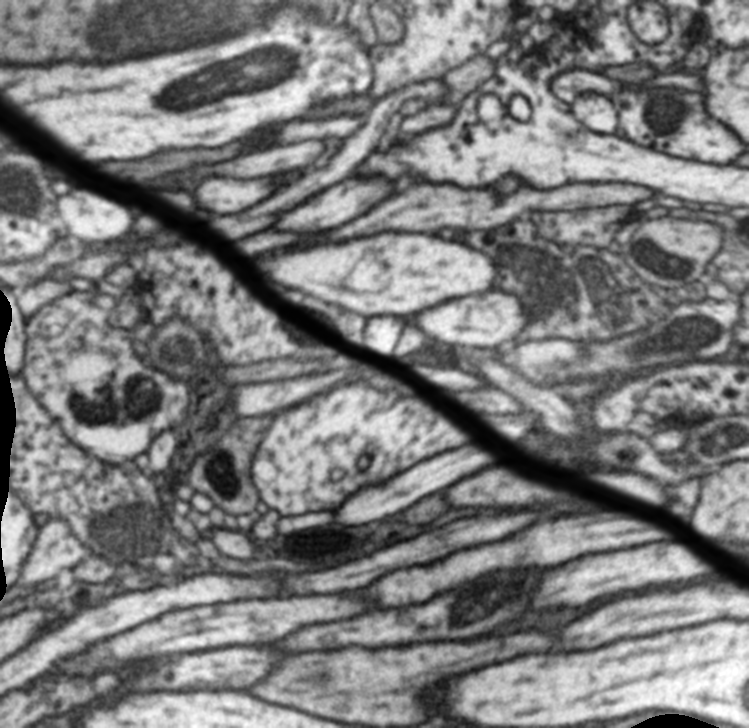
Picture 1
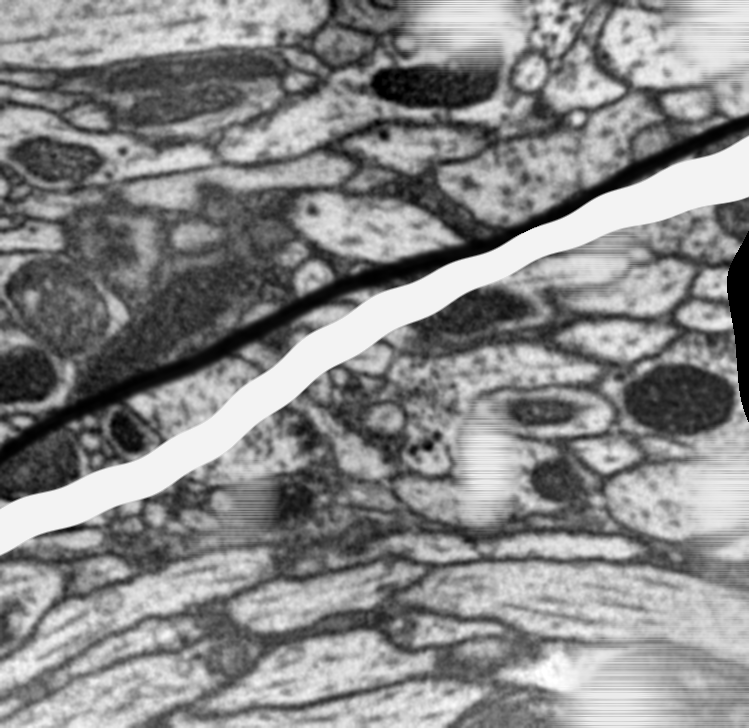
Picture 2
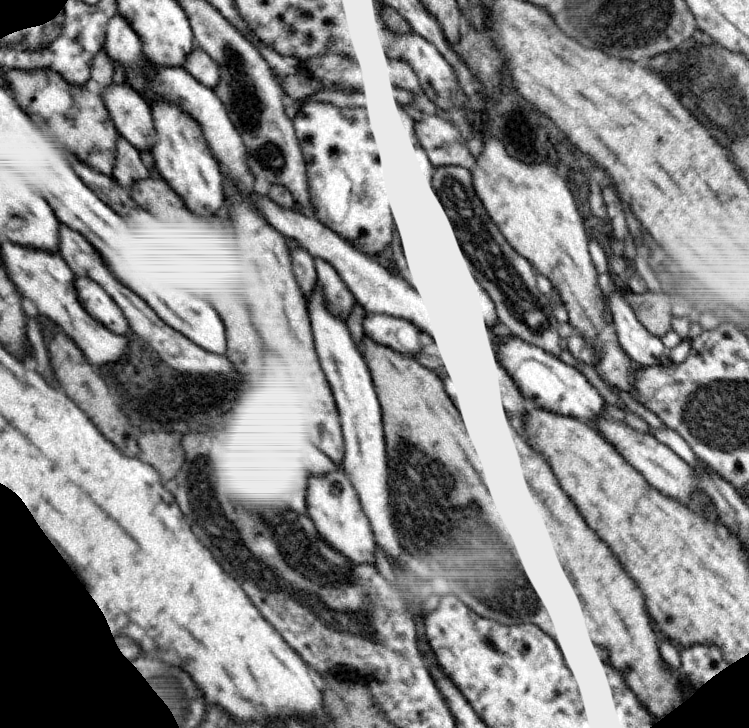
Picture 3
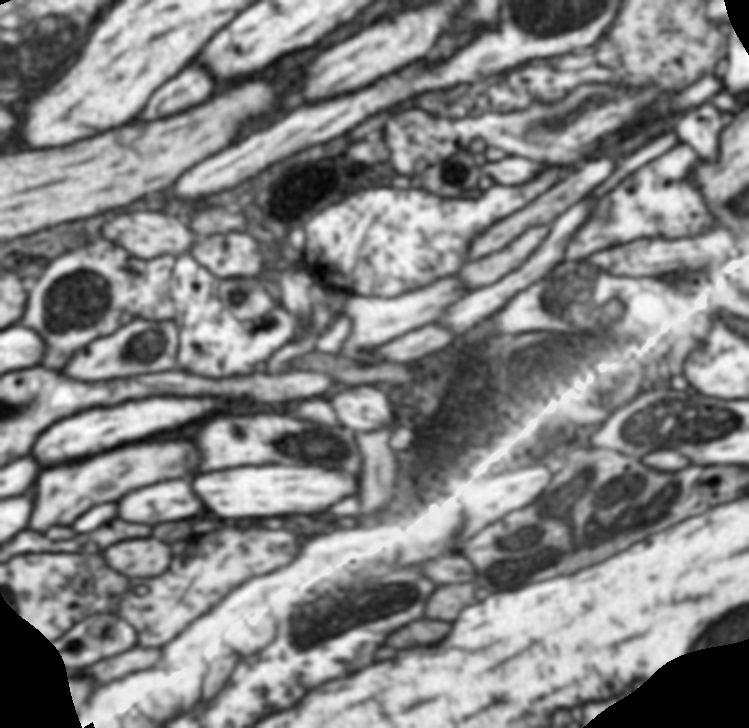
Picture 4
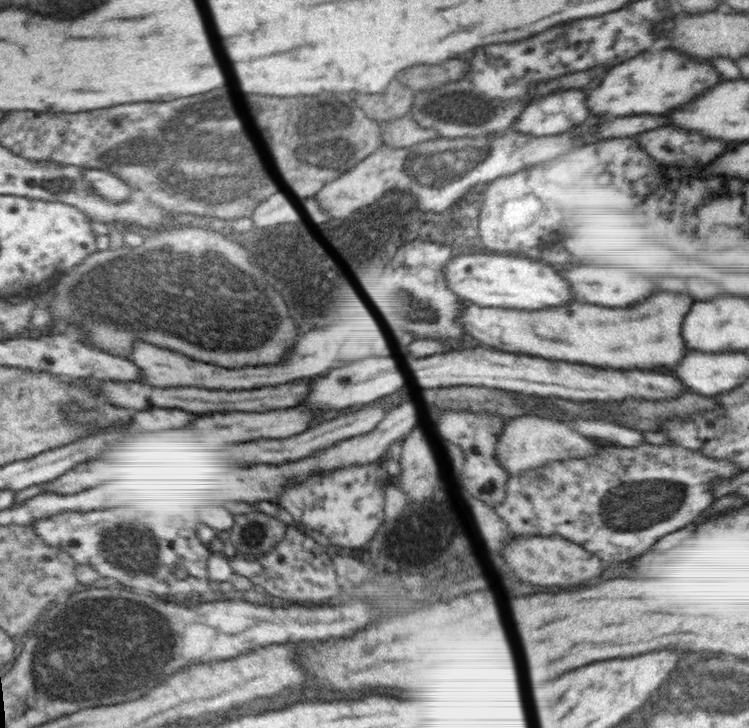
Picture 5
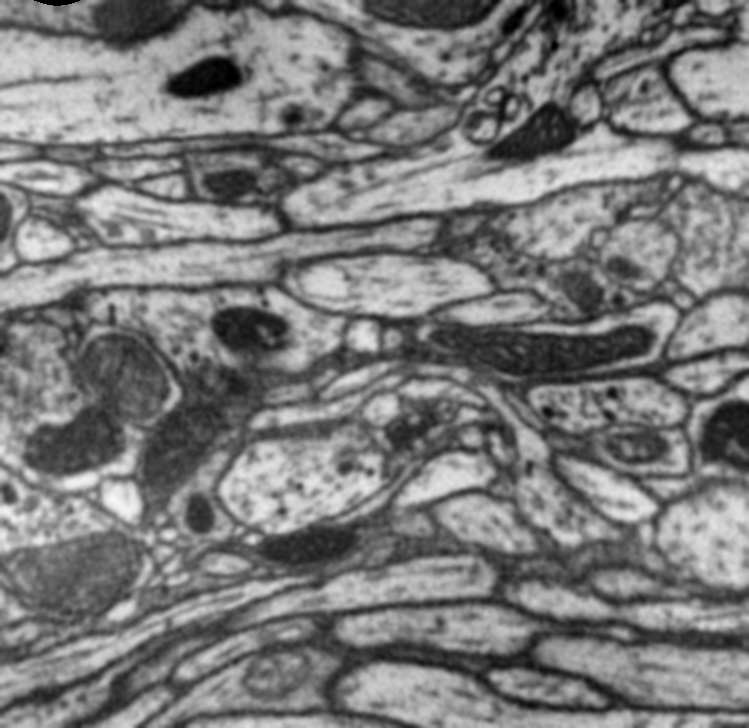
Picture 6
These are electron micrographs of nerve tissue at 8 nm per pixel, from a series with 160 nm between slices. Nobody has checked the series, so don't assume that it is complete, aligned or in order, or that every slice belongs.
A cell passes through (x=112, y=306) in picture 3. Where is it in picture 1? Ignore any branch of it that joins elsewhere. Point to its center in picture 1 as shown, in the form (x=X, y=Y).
(x=596, y=112)

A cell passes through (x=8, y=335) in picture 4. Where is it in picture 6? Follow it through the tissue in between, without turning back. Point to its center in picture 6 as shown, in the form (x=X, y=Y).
(x=614, y=496)

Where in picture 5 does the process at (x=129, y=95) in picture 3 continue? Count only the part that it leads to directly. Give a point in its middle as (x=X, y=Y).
(x=611, y=287)

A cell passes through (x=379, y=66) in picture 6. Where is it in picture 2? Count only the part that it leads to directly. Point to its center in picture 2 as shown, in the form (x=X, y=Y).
(x=353, y=11)

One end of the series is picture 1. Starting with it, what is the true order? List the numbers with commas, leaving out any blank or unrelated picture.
1, 6, 2, 4, 5, 3

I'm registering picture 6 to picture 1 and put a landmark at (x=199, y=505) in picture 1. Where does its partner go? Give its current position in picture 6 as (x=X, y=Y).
(x=166, y=534)

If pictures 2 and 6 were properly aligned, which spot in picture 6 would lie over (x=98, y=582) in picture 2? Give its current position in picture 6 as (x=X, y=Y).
(x=136, y=644)

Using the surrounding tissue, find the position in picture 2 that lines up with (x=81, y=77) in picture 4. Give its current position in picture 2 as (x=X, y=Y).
(x=485, y=689)

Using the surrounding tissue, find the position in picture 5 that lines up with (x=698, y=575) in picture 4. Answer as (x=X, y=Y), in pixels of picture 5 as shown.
(x=112, y=57)

